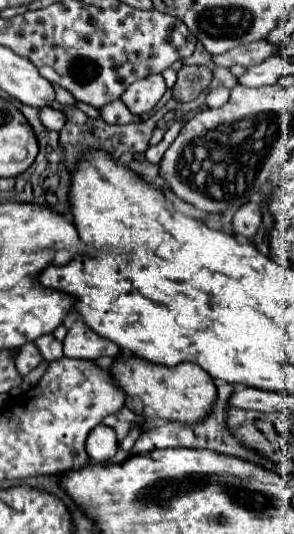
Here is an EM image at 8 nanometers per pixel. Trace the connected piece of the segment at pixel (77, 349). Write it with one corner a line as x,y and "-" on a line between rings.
76,320
64,338
64,356
76,360
96,360
100,356
116,356
120,348
114,342
94,334
82,320

